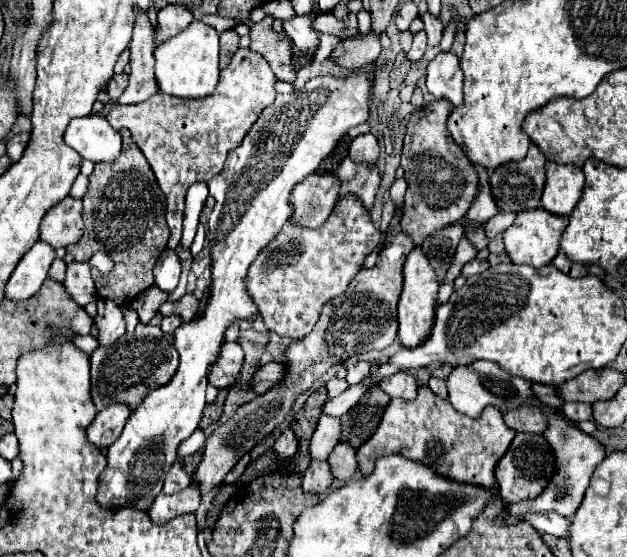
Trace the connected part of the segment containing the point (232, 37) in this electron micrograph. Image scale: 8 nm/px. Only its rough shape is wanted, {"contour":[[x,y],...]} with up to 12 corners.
{"contour":[[235,30],[221,34],[221,68],[225,68],[239,48]]}

